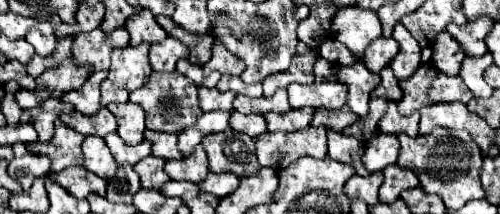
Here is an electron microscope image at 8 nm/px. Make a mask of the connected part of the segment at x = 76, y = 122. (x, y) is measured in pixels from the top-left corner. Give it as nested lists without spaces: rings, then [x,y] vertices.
[[[102,107],[92,117],[84,117],[82,113],[74,113],[72,117],[62,117],[62,121],[68,127],[76,129],[78,133],[82,133],[84,137],[88,137],[88,135],[106,137],[108,133],[114,133],[116,131],[116,117],[106,107]]]

